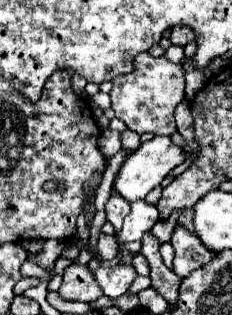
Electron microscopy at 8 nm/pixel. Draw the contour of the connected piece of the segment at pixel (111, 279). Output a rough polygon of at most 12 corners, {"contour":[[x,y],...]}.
{"contour":[[132,263],[102,265],[94,273],[104,295],[120,297],[138,277]]}

